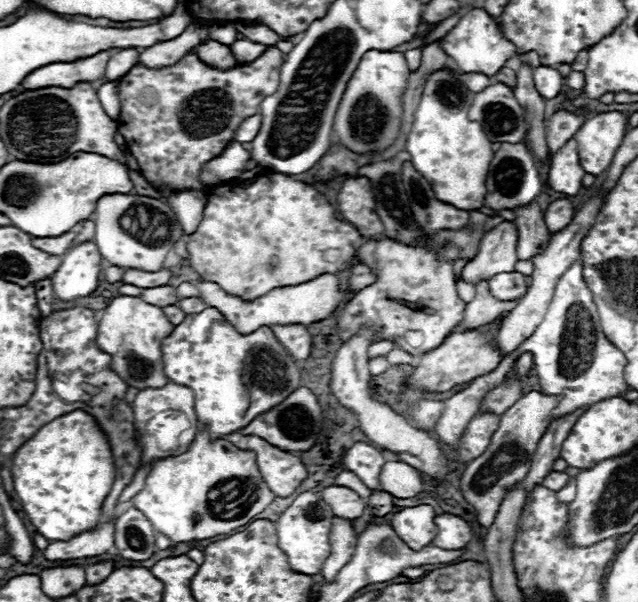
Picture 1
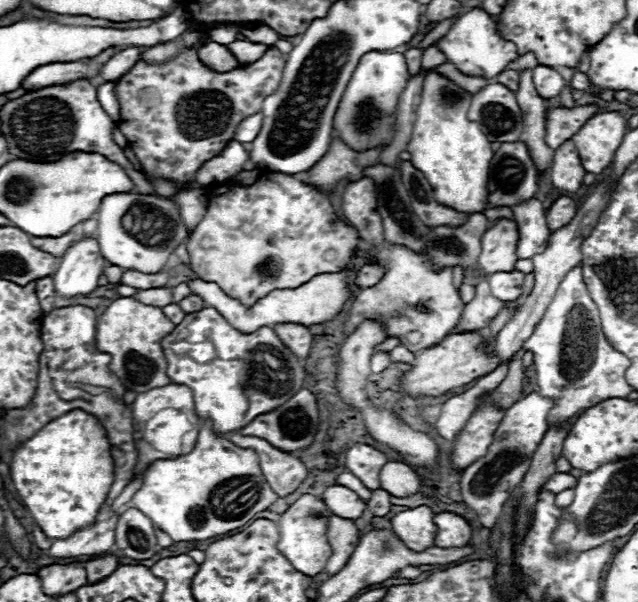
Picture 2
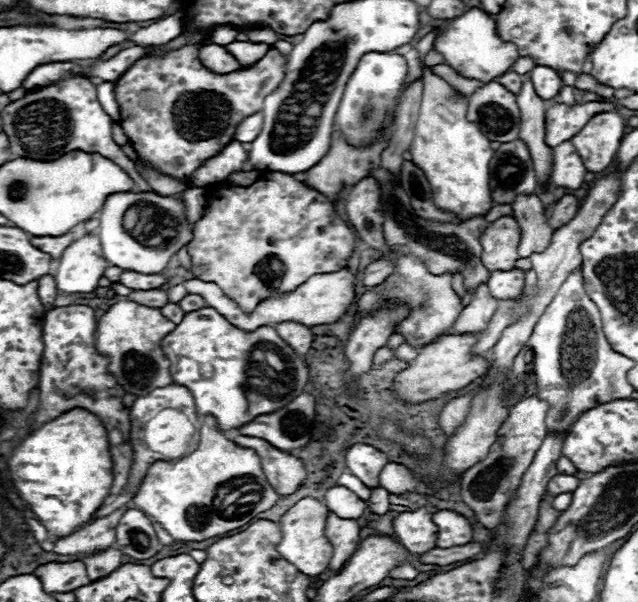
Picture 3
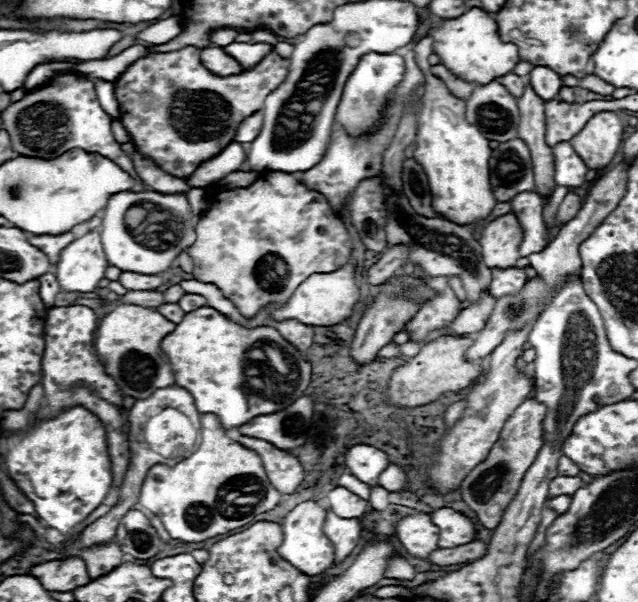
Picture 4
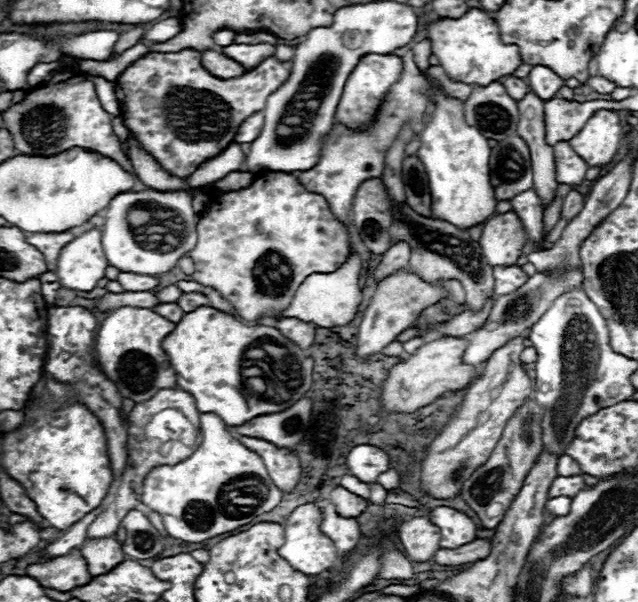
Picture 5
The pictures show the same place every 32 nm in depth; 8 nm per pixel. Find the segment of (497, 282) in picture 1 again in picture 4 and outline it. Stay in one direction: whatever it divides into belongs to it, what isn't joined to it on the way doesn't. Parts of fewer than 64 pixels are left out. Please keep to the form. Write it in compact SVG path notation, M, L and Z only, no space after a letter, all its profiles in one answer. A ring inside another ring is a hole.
M522 268L494 270L492 272L492 282L490 282L490 294L494 298L512 296L512 294L518 294L524 284L526 284L526 274L524 274Z

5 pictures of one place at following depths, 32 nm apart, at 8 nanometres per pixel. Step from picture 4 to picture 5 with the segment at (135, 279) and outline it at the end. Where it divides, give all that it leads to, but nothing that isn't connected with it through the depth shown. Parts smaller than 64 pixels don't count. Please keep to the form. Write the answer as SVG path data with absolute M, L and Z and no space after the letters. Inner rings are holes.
M120 272L118 282L122 284L124 290L154 290L160 284L156 276L144 276L134 272Z

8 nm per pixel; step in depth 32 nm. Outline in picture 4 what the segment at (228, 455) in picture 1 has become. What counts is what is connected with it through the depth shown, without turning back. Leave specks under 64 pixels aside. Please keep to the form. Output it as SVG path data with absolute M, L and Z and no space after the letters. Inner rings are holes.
M202 414L200 424L202 442L198 450L174 466L154 464L146 474L138 496L138 504L158 516L168 534L182 542L202 542L246 526L256 514L268 512L280 502L280 492L268 482L262 460L254 450L230 440L214 414ZM234 478L240 478L242 482L240 486L230 488L230 500L218 500L218 490Z

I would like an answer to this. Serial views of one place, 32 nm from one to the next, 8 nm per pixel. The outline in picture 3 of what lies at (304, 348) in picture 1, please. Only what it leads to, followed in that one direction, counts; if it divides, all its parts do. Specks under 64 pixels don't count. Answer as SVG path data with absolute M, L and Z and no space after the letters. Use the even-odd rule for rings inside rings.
M280 322L274 326L276 332L280 334L280 338L298 354L298 356L306 356L312 344L312 332L308 326L298 324L298 322Z

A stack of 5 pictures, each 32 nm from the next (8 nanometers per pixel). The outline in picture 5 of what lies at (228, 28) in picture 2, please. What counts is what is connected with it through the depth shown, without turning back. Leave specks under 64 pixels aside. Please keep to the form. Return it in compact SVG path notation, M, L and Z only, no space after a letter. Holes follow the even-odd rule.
M218 30L216 34L212 34L212 40L214 40L214 44L218 44L218 46L228 46L228 44L232 44L234 42L234 38L236 38L236 32L234 30Z

